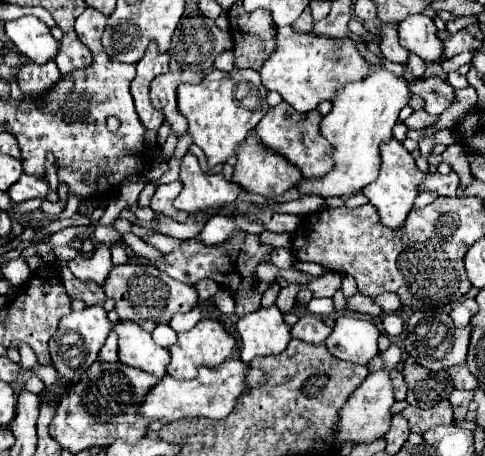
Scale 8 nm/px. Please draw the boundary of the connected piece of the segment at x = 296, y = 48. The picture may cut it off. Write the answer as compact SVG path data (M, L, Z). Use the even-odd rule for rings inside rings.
M279 27L277 51L259 73L267 91L277 91L295 111L305 113L317 109L321 101L333 101L339 87L365 79L369 73L369 63L359 53L357 43L351 37L333 39L315 33L297 33L291 27Z

